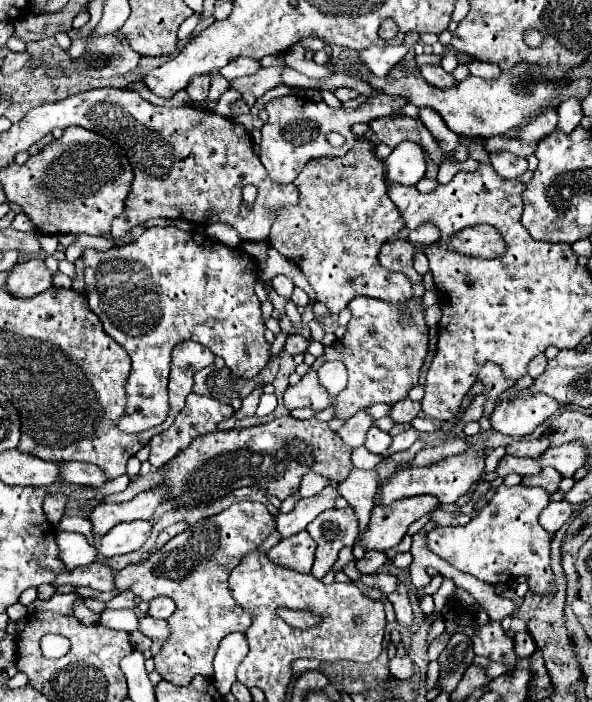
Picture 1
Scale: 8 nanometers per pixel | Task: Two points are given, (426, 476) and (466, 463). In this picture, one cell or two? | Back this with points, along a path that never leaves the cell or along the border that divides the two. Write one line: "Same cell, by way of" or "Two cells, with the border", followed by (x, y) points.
Same cell, by way of (431, 474)

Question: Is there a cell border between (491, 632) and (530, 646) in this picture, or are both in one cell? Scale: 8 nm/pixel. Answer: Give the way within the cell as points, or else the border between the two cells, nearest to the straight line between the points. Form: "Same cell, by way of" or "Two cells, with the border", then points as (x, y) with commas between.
Two cells, with the border (512, 635), (512, 638), (514, 640), (514, 651), (518, 656), (518, 660)

